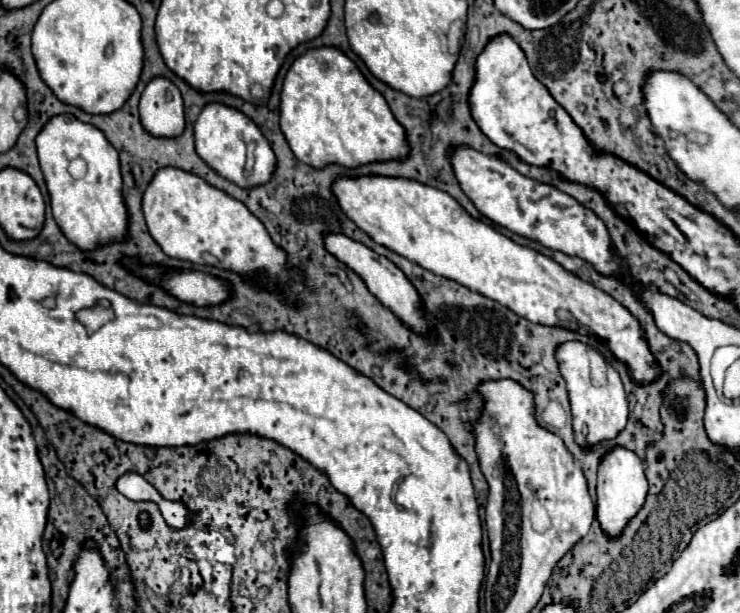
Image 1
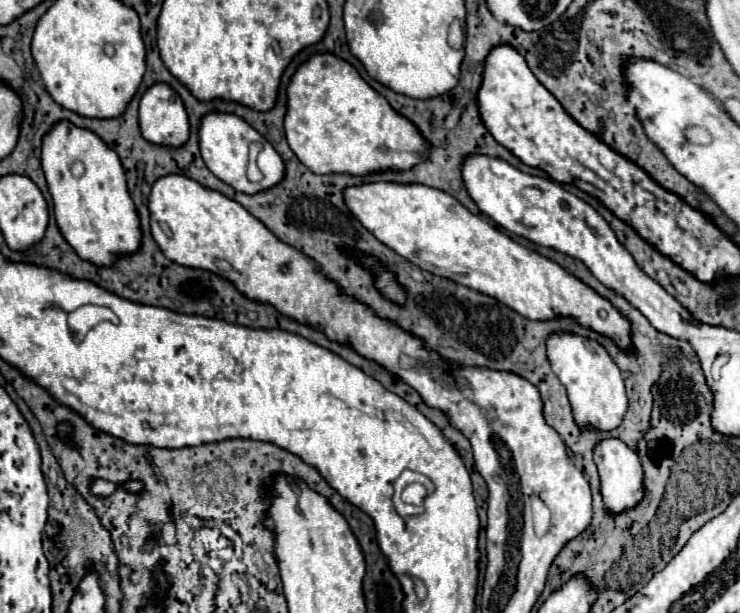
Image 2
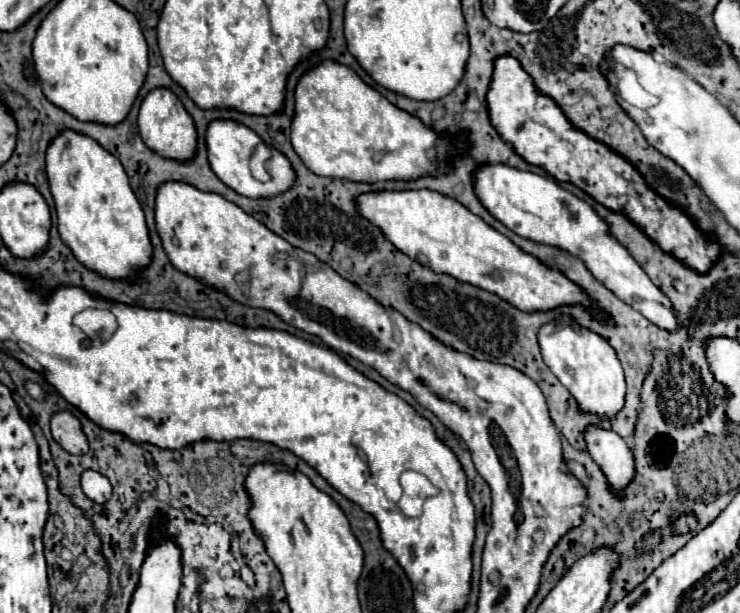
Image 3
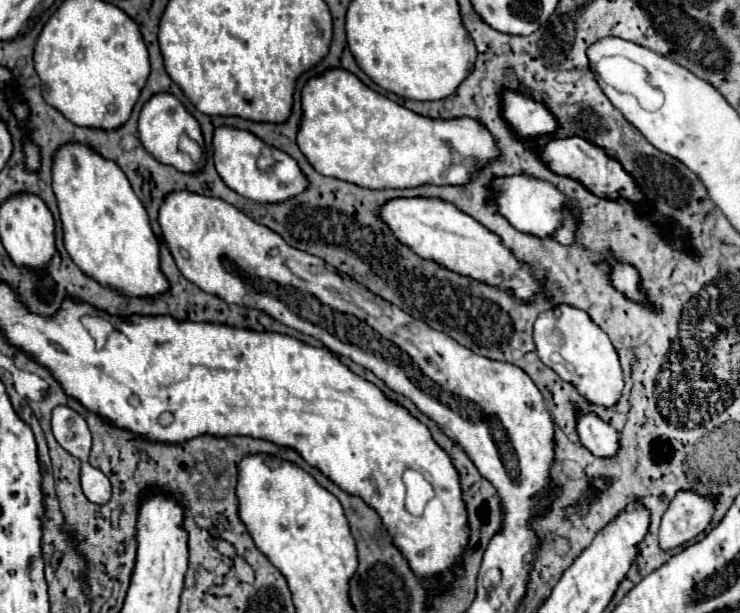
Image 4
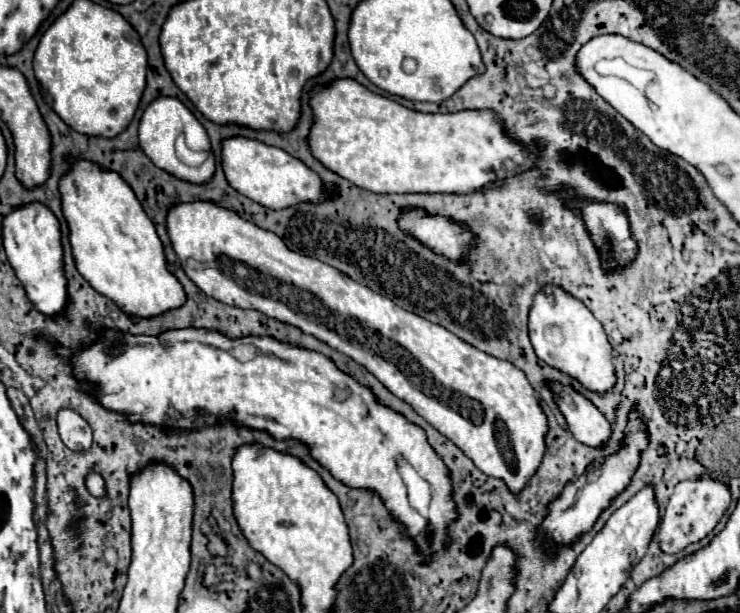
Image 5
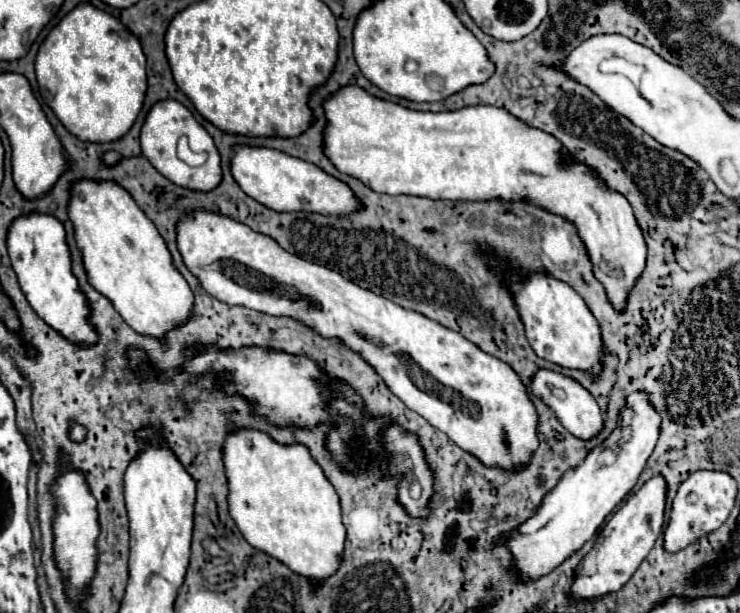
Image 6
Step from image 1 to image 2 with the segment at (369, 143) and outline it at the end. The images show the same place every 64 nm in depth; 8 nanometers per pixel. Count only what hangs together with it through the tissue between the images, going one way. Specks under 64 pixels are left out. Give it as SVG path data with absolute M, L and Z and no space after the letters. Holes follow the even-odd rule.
M316 54L298 68L288 86L284 128L292 152L314 174L400 172L426 162L430 154L420 130L370 88L352 64L334 54Z

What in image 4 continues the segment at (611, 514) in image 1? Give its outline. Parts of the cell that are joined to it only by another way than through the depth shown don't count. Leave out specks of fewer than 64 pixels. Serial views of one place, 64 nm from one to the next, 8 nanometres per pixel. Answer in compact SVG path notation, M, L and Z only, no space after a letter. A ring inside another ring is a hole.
M574 412L576 434L580 444L586 446L594 456L612 456L618 450L618 432L594 412Z

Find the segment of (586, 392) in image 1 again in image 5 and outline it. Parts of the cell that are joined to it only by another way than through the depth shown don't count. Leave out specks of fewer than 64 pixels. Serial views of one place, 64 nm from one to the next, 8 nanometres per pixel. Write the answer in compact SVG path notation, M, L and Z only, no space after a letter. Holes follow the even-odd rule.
M546 284L534 294L532 308L528 312L528 330L536 356L546 364L562 370L600 394L614 386L616 376L612 346L604 334L604 328L584 306L584 302L568 294L564 288Z

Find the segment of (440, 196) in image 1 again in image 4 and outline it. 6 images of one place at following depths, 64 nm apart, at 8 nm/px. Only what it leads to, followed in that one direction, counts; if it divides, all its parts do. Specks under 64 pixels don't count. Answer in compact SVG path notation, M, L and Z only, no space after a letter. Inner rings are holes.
M396 198L382 208L382 218L388 226L392 226L396 238L402 244L412 246L412 250L416 250L422 258L432 258L458 274L510 288L520 298L532 298L540 292L542 282L532 278L532 274L528 274L528 270L524 270L524 266L520 266L520 262L504 250L504 246L500 246L496 234L490 234L484 226L480 226L480 222L456 210L456 206L448 202L440 202L436 198Z

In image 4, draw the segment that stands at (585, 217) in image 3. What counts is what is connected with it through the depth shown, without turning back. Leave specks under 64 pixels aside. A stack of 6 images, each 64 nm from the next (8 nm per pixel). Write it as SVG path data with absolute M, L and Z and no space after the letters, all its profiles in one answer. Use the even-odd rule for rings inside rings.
M524 174L520 176L510 176L510 178L500 178L492 182L492 188L496 190L496 202L500 206L500 212L522 232L530 232L536 236L554 236L558 242L562 244L572 244L574 234L576 234L576 220L574 214L578 212L568 212L564 210L564 196L556 194L556 190L552 190L552 184L548 182L540 182L536 178L528 178ZM614 264L612 284L614 284L622 294L628 294L628 298L642 298L638 282L640 282L640 276L636 274L636 270L632 270L632 266Z

